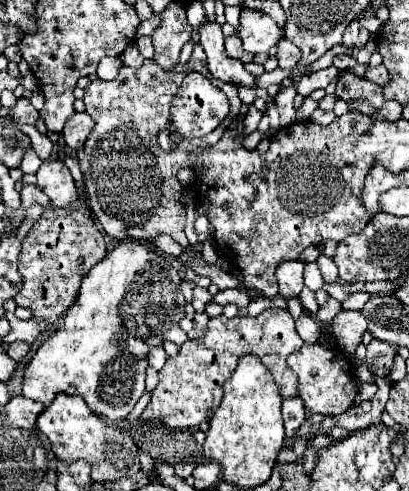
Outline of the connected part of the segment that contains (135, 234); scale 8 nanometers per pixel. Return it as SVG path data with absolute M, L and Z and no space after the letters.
M147 59L141 69L121 67L115 81L95 79L85 87L85 107L95 121L95 129L89 133L83 151L77 151L77 159L85 179L85 191L89 195L89 209L99 221L103 231L115 239L149 239L159 235L171 235L187 247L185 237L185 205L181 205L183 185L177 181L177 171L181 167L193 167L189 153L197 149L209 149L215 145L223 131L239 115L241 99L237 87L215 79L209 71L205 75L229 97L229 115L207 137L199 143L189 143L189 139L171 133L175 149L163 151L157 143L157 135L169 129L169 105L181 85L185 73L179 69L163 71L153 59Z

